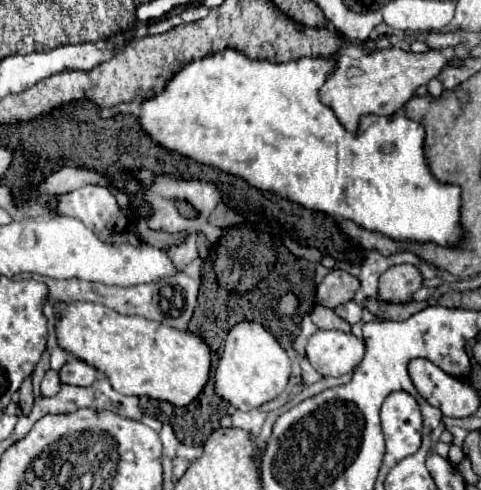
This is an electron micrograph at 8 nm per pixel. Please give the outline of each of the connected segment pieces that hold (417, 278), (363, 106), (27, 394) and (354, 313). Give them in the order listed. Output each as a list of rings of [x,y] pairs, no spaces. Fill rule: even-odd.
[[[412,264],[392,266],[380,276],[378,298],[384,302],[406,304],[412,300],[412,294],[420,286],[422,286],[422,276],[416,266],[412,266]]]
[[[386,48],[363,55],[362,58],[350,58],[342,54],[336,60],[336,70],[326,78],[324,86],[320,88],[320,100],[328,104],[334,112],[338,112],[338,118],[346,130],[358,132],[360,118],[364,114],[392,116],[414,96],[418,86],[428,84],[432,78],[436,78],[446,64],[448,60],[442,56],[440,50],[414,54],[400,48]]]
[[[26,378],[24,382],[22,382],[22,386],[20,386],[20,410],[22,410],[22,414],[24,416],[28,416],[30,412],[32,412],[32,378]]]
[[[350,300],[350,302],[342,304],[342,306],[338,306],[338,308],[336,308],[336,314],[338,314],[340,318],[344,318],[346,322],[356,324],[356,322],[360,322],[360,318],[362,318],[362,308],[360,308],[354,300]]]

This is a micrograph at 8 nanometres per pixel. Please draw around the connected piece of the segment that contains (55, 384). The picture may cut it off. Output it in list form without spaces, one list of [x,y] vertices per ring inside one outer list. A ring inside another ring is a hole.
[[[48,370],[42,380],[42,396],[52,396],[52,394],[56,394],[56,390],[60,390],[60,376],[58,376],[58,372]]]

